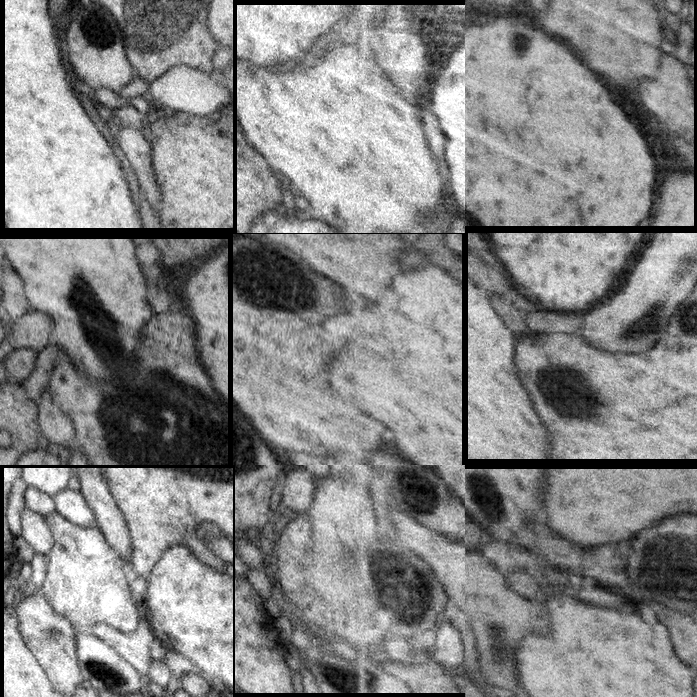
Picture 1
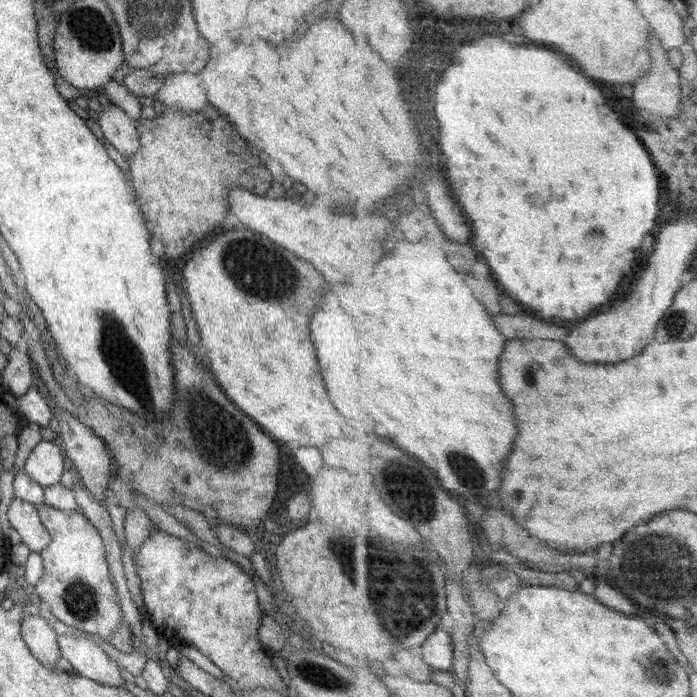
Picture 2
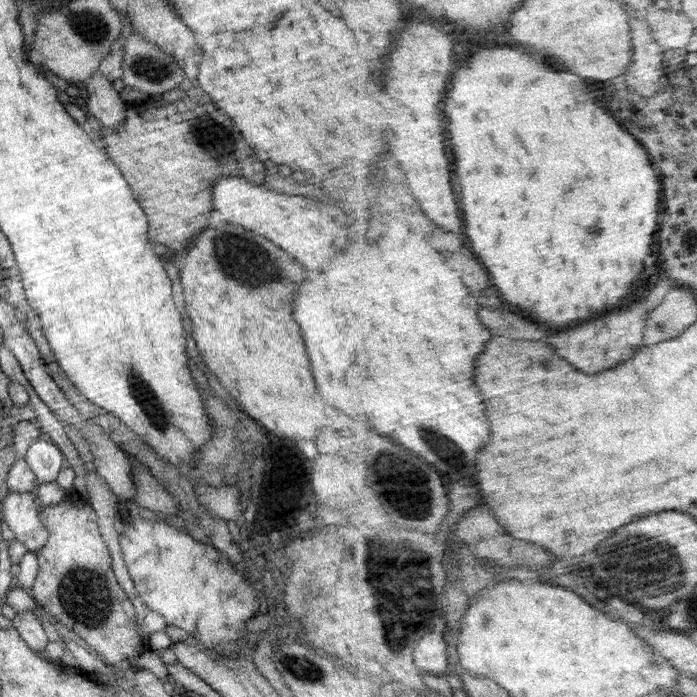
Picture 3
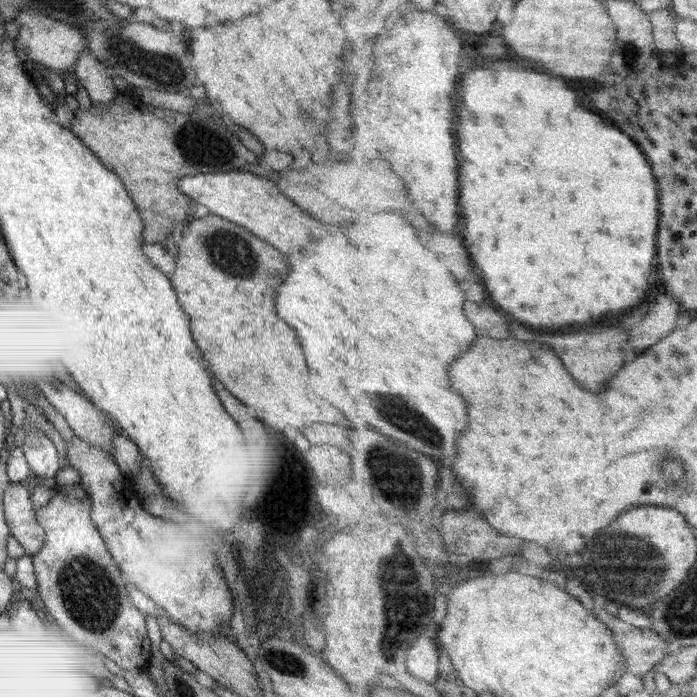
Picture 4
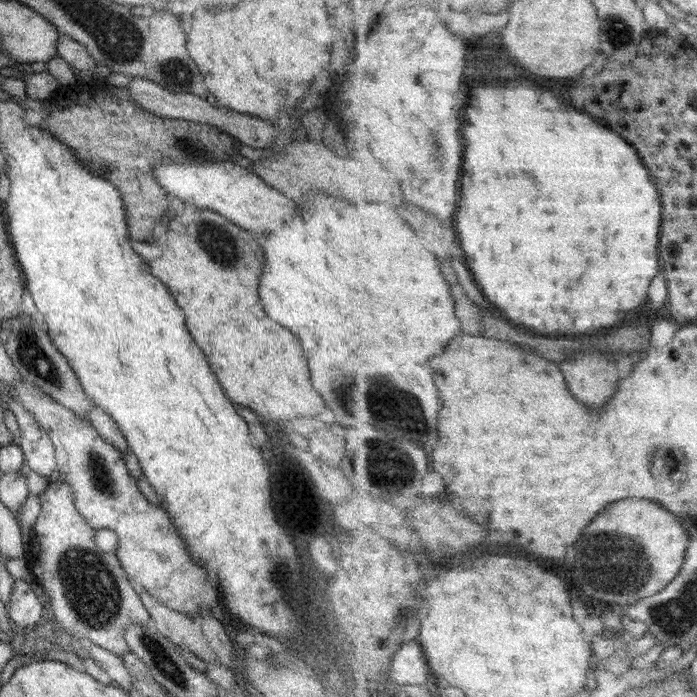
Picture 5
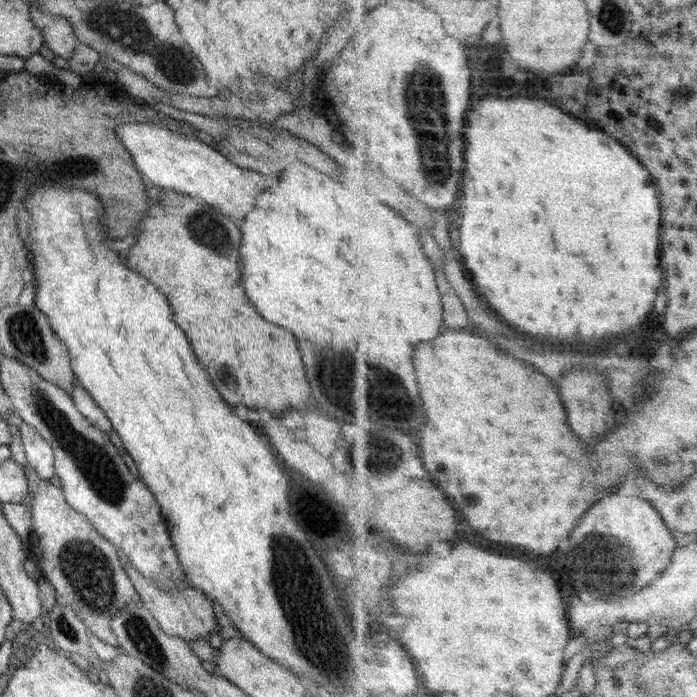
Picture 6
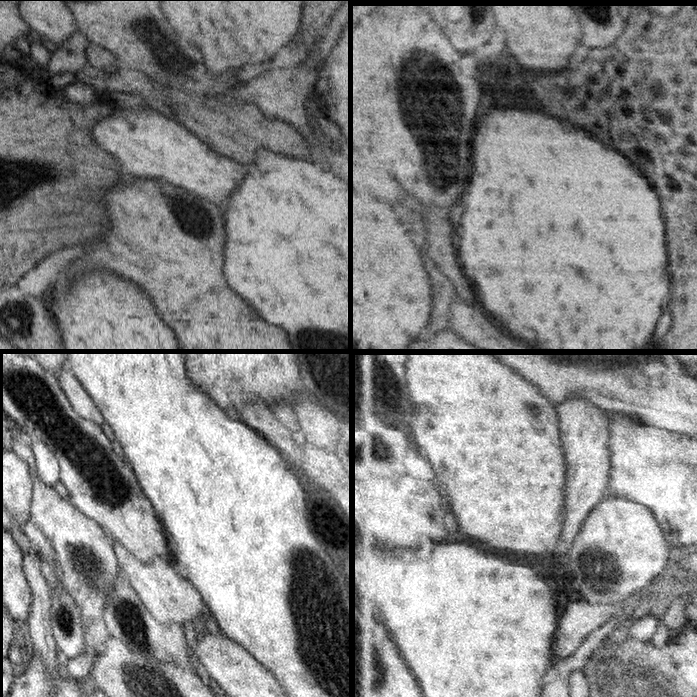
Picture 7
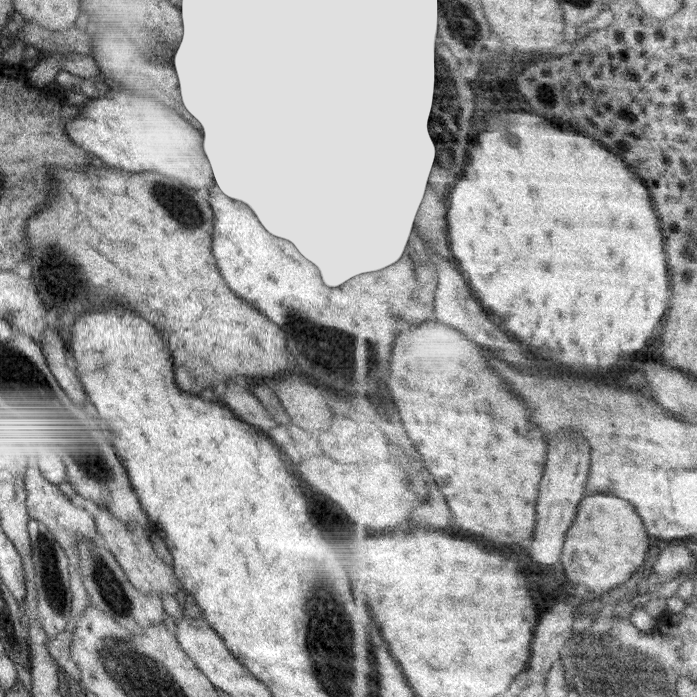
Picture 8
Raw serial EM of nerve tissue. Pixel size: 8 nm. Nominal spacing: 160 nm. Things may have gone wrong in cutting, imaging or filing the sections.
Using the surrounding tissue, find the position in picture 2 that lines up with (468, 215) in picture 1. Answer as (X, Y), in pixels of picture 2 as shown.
(471, 222)

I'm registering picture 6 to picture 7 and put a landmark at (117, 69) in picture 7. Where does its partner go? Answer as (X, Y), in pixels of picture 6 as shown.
(118, 68)

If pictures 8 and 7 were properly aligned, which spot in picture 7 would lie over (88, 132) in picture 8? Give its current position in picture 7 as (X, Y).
(87, 133)

